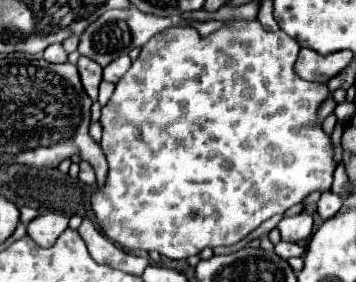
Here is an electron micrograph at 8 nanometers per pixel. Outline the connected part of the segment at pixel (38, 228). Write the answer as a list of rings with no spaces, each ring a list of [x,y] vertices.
[[[60,213],[38,215],[28,223],[28,237],[32,237],[40,247],[50,247],[56,243],[60,233],[68,227],[68,217]]]

